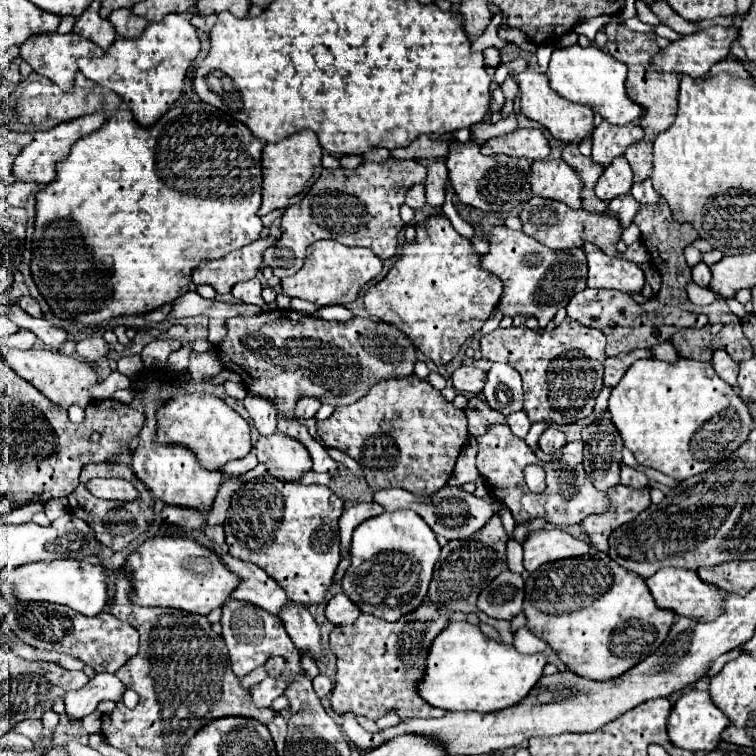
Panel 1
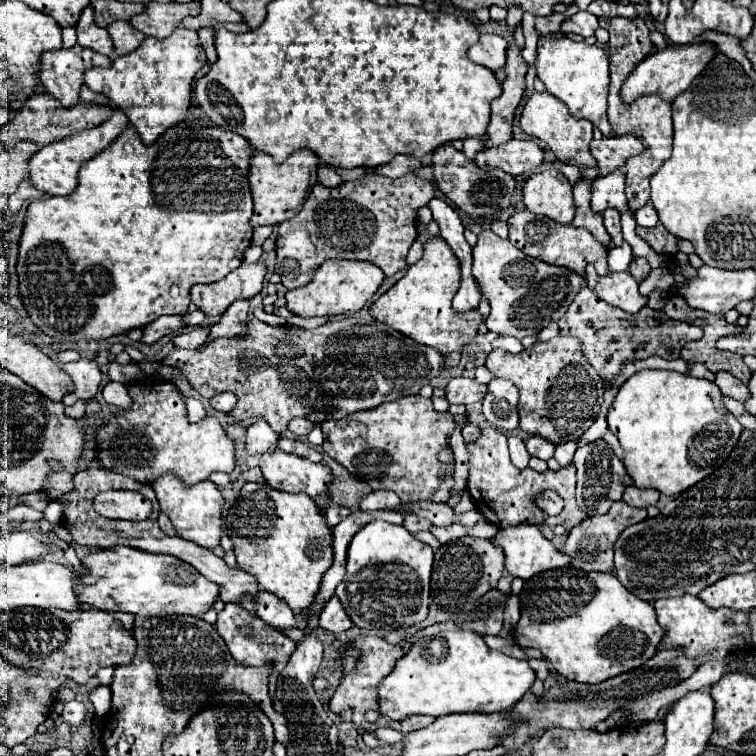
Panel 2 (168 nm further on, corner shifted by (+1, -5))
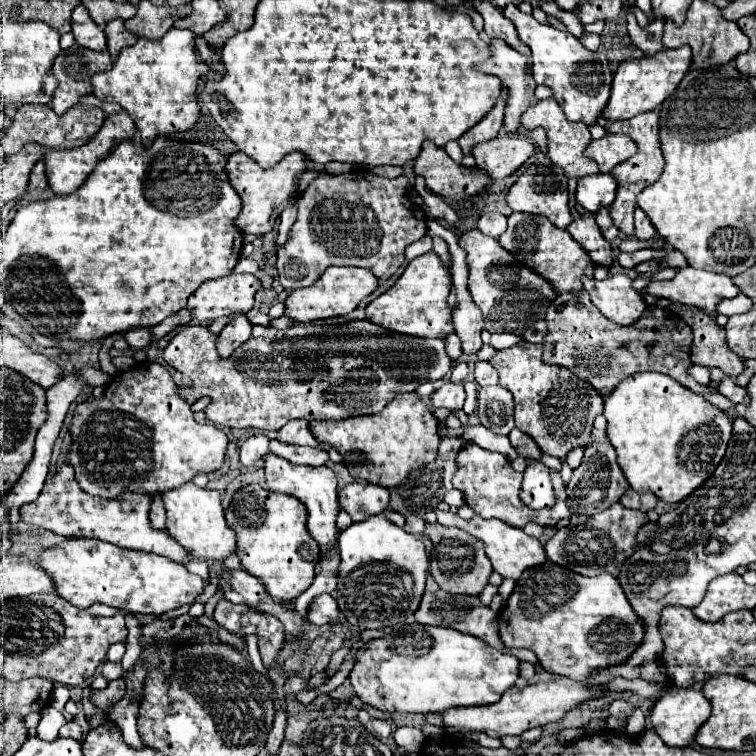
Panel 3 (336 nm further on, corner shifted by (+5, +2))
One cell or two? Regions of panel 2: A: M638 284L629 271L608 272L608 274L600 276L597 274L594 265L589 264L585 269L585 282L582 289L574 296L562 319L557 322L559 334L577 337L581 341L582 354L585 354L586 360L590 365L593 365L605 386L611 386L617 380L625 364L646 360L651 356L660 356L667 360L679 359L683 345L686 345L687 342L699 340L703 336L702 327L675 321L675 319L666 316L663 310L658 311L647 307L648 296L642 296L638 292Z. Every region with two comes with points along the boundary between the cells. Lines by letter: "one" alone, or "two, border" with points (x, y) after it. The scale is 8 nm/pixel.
A: two, border (584, 282), (605, 302), (622, 308), (627, 312), (637, 313), (645, 306)

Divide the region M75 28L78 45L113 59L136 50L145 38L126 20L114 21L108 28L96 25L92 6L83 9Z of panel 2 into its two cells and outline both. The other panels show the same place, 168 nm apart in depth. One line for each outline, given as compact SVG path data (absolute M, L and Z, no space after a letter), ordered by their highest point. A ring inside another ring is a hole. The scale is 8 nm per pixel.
M86 6L75 26L77 31L77 44L81 47L93 49L101 55L115 59L114 45L107 28L95 23L95 14L92 6Z
M126 20L114 21L107 30L110 38L112 38L116 57L136 50L145 38L144 34L140 33L138 29L134 29Z

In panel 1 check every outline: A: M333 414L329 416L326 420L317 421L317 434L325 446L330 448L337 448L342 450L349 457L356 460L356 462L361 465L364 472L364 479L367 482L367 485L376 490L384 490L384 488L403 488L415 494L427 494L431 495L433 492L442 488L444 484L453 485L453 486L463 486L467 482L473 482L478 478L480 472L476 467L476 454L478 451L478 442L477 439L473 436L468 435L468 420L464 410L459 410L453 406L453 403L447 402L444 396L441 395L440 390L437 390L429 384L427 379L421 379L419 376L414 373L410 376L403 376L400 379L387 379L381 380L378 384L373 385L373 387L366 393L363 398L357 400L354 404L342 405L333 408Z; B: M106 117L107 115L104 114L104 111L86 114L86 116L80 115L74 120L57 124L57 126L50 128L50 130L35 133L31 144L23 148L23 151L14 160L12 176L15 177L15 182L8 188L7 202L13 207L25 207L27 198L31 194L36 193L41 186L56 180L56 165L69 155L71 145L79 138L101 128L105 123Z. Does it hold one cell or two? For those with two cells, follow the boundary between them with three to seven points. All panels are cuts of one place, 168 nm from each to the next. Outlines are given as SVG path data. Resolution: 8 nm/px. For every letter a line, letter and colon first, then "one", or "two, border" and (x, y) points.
A: two, border (468, 435), (458, 453), (453, 472), (446, 481), (447, 483)
B: two, border (15, 181), (34, 181), (40, 186)

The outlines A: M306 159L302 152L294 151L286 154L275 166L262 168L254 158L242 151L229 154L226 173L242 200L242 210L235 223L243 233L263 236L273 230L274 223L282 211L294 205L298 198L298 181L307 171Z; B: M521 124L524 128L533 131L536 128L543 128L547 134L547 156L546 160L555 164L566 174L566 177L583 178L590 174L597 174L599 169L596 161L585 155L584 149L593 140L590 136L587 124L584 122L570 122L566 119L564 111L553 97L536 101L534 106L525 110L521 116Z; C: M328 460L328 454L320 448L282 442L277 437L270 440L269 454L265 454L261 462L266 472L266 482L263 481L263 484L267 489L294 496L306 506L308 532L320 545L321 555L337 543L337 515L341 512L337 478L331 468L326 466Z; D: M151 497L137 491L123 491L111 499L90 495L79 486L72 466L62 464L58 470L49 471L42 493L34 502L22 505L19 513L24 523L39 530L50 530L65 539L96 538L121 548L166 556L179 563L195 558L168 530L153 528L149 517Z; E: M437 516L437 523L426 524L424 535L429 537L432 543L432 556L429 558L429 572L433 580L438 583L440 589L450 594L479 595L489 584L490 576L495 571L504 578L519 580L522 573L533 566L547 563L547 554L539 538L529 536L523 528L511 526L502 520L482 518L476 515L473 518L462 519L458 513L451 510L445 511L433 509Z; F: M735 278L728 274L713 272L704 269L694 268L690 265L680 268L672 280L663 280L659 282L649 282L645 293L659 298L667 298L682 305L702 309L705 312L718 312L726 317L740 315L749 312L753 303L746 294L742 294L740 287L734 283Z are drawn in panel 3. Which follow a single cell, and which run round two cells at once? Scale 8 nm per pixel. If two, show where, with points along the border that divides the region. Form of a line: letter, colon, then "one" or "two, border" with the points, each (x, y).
A: one
B: one
C: two, border (269, 453), (279, 455), (294, 463), (325, 465)
D: one
E: two, border (437, 523), (460, 527), (477, 537), (482, 542), (485, 555), (495, 570)
F: two, border (741, 293), (725, 298), (716, 307), (717, 311)

